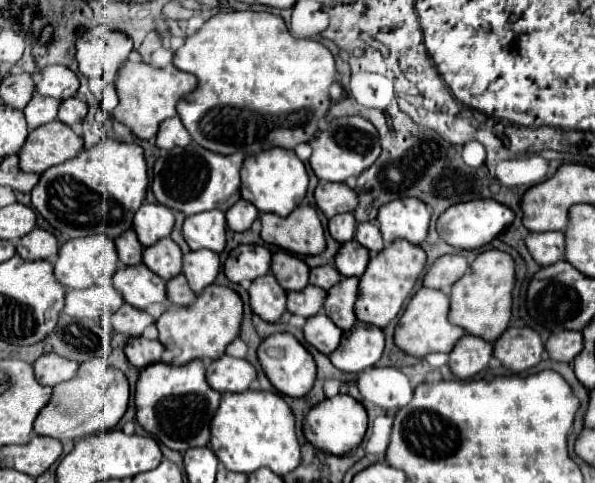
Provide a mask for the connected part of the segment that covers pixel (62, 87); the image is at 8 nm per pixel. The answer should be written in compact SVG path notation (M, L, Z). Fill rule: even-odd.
M47 66L41 70L41 80L37 82L37 92L43 96L67 100L79 90L77 74L67 66Z

